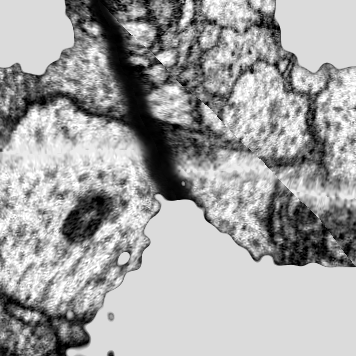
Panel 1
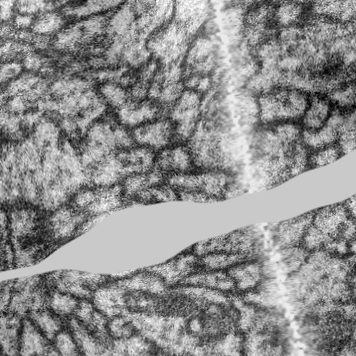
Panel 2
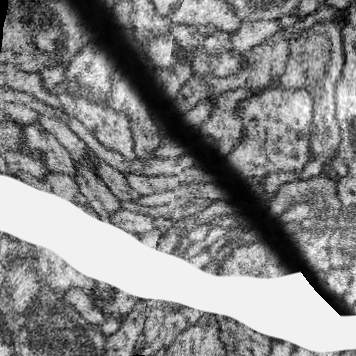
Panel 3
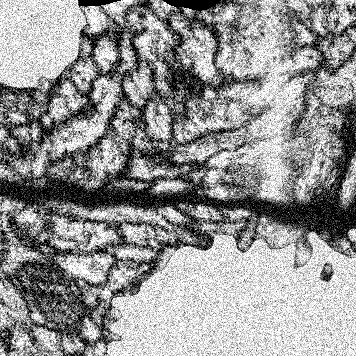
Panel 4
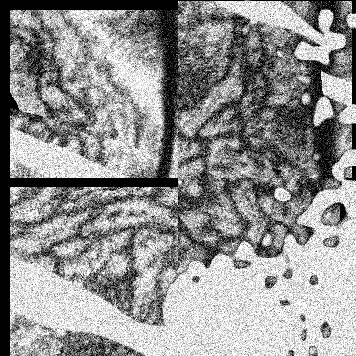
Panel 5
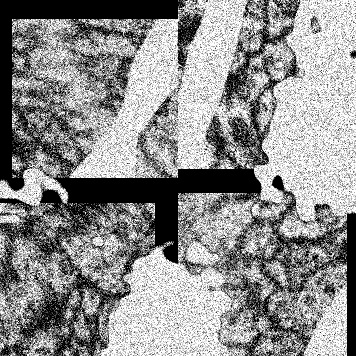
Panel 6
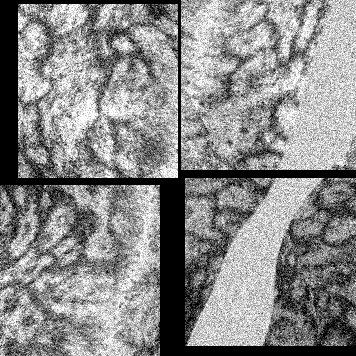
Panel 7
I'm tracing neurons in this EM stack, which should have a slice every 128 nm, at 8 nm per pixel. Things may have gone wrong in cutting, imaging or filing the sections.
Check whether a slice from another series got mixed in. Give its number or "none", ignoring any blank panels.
1

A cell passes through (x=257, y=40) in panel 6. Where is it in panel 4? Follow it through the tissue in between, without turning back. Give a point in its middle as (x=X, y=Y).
(x=305, y=59)

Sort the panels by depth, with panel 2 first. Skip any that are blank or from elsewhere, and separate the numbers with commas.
2, 3, 4, 5, 6, 7

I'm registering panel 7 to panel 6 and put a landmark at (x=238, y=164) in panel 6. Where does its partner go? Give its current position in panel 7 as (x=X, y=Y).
(x=97, y=132)

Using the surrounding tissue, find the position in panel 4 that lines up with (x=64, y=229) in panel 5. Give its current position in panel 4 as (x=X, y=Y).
(x=95, y=227)

